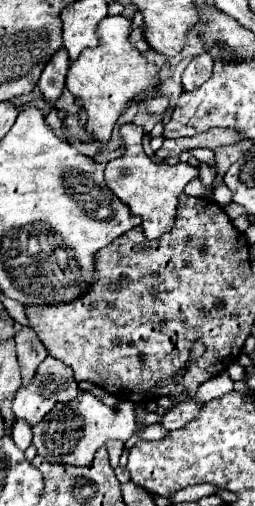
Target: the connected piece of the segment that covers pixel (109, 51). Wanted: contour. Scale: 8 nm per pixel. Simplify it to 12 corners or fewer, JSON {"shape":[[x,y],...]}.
{"shape":[[108,16],[100,46],[70,64],[66,88],[108,142],[130,102],[164,114],[156,64]]}

